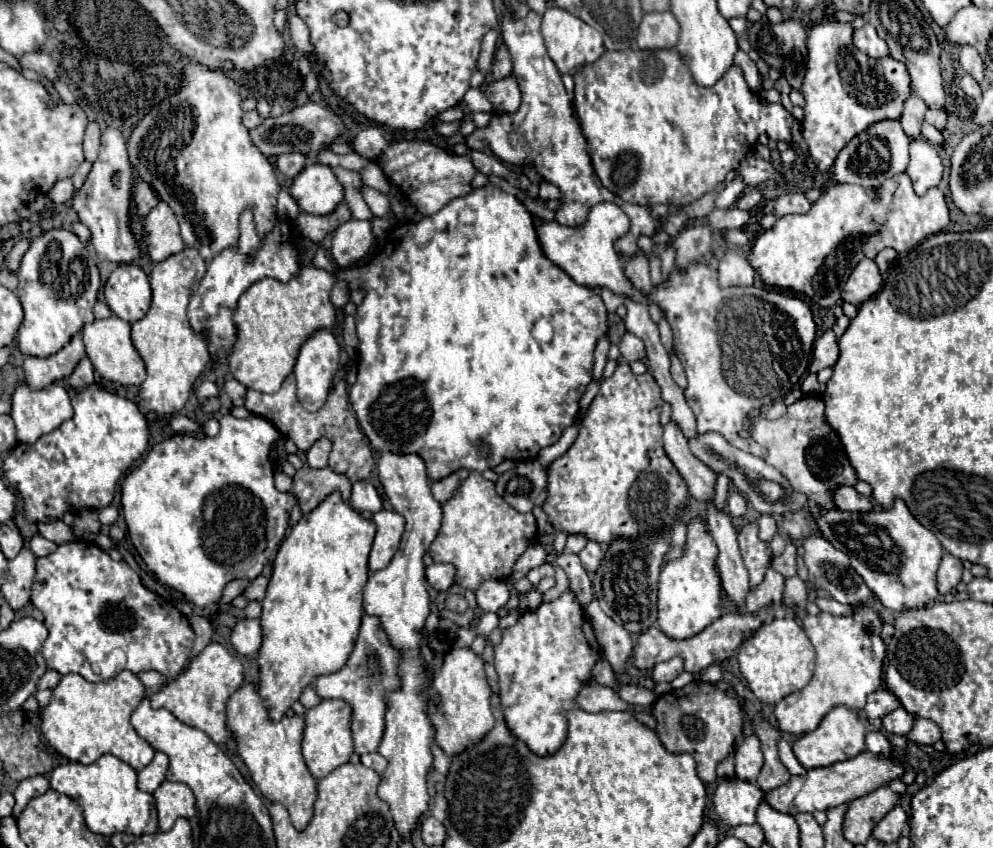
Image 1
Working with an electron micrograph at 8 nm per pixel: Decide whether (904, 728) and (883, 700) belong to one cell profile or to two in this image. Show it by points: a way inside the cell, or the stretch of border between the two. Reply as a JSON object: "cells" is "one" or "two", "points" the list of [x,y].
{"cells":"two","points":[[879,721],[882,718],[884,718],[884,716],[887,716],[890,712],[896,710],[896,708],[901,707]]}

